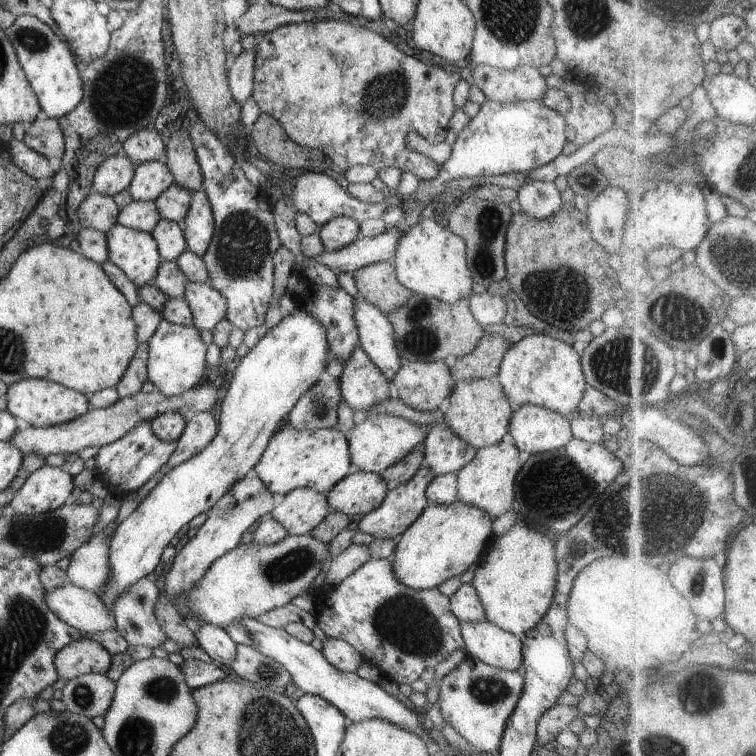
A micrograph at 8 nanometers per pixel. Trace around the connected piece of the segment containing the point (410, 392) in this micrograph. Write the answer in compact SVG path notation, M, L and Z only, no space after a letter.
M405 362L393 378L396 395L420 412L444 408L453 391L452 372L446 362Z

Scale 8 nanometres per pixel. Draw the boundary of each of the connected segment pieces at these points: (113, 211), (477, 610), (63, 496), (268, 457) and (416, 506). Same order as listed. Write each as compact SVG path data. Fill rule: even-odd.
M94 190L79 206L80 224L84 228L94 228L106 233L106 230L112 228L112 224L118 222L119 210L112 196Z
M462 583L460 588L449 598L452 614L463 622L479 623L488 620L485 616L484 606L476 589L467 583Z
M44 465L26 478L9 505L16 516L44 514L70 501L73 489L73 476L62 467Z
M286 426L274 433L253 470L272 494L285 495L298 487L328 492L350 474L350 466L344 431L338 428L311 431Z
M422 466L408 482L398 484L396 488L390 488L382 504L376 510L365 514L364 518L358 522L357 530L374 536L374 539L399 538L405 528L408 528L430 504L425 490L435 476L436 474L428 466Z

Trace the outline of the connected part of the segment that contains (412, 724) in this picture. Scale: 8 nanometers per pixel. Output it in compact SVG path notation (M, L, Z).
M242 618L236 624L225 629L228 636L238 645L248 645L262 652L264 656L276 660L286 668L290 674L290 680L305 694L320 696L330 704L333 704L346 718L352 722L368 720L372 718L382 718L392 724L400 724L402 728L408 728L416 736L420 736L426 744L432 744L433 739L428 736L427 731L422 728L422 723L418 721L420 716L410 710L404 702L396 700L394 696L388 694L378 683L370 682L360 678L357 673L347 673L332 666L321 651L311 644L298 640L290 636L285 629L274 629L261 623L257 618Z

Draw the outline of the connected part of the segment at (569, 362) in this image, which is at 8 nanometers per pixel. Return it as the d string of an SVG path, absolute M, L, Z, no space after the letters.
M536 332L509 347L504 353L497 378L508 400L515 406L532 404L563 415L577 412L578 403L588 386L581 358L572 344Z

